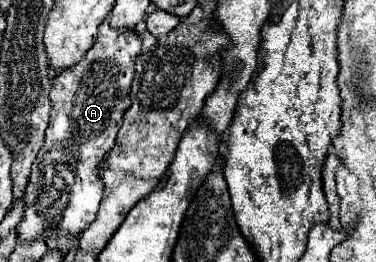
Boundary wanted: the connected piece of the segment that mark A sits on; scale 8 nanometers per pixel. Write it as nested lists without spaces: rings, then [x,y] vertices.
[[[108,21],[102,23],[100,35],[94,47],[74,65],[58,73],[52,81],[52,119],[46,129],[46,143],[42,147],[42,157],[36,157],[32,165],[32,175],[26,187],[26,207],[24,217],[18,223],[18,243],[30,245],[40,237],[60,235],[60,237],[78,237],[94,221],[100,199],[102,199],[102,181],[98,181],[96,171],[104,155],[114,147],[118,129],[122,127],[122,117],[130,107],[130,83],[134,79],[134,61],[142,41],[132,29],[112,29]]]

